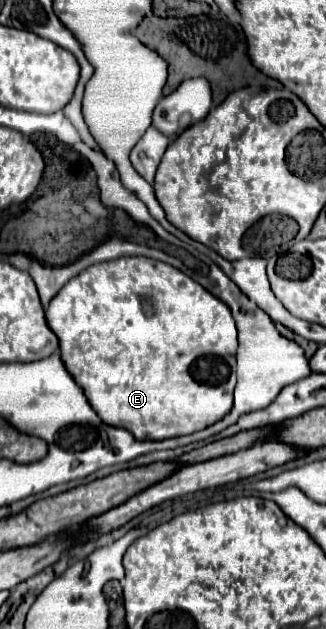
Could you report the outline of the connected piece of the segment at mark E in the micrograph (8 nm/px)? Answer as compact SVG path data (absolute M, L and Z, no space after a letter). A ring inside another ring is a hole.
M121 257L117 261L105 261L99 265L91 265L85 271L81 271L79 275L75 275L73 279L69 279L69 283L65 283L65 287L61 287L61 291L47 305L45 317L47 317L49 329L59 339L59 351L61 351L61 361L63 361L65 369L77 381L77 385L83 389L93 411L101 417L103 423L113 425L113 427L125 427L129 433L133 433L135 439L159 441L159 439L189 435L189 433L201 431L201 429L217 423L233 407L237 329L235 329L235 321L231 317L231 311L223 301L219 301L209 291L205 291L197 281L193 281L191 277L187 277L185 273L181 273L179 269L175 269L167 263L161 263L161 261L149 259L149 257ZM143 299L147 299L153 305L151 315L145 313Z

